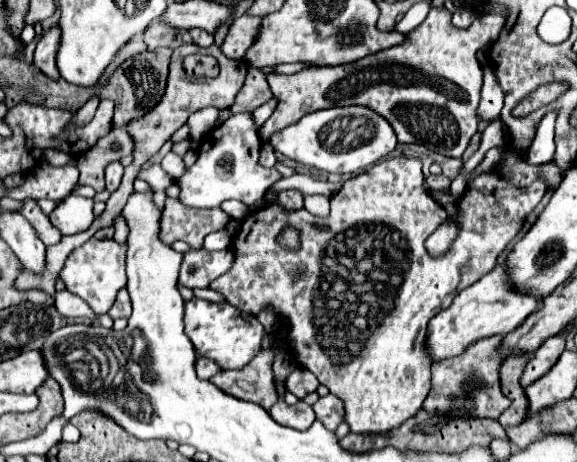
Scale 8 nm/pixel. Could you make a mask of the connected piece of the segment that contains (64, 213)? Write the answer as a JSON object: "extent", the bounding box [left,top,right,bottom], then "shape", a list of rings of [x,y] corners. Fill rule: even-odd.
{"extent":[50,193,94,235],"shape":[[[70,193],[60,203],[56,203],[56,209],[50,213],[50,221],[52,221],[54,227],[60,229],[62,235],[82,233],[94,221],[92,205],[94,205],[92,199]]]}

